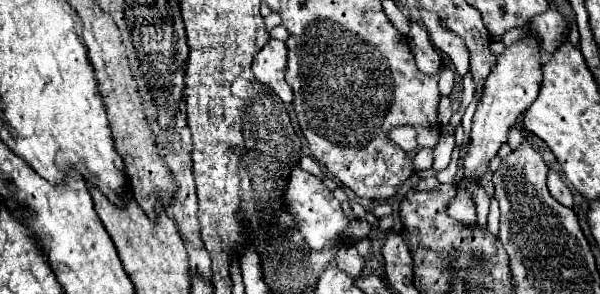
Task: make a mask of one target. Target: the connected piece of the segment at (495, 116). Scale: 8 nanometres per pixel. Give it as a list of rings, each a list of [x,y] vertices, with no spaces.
[[[535,39],[515,43],[499,55],[493,75],[489,75],[489,79],[485,81],[485,91],[473,117],[471,143],[469,143],[467,155],[463,157],[463,179],[457,183],[457,193],[447,207],[447,215],[453,217],[457,223],[469,225],[469,227],[477,225],[477,207],[469,193],[469,185],[479,183],[479,179],[485,175],[489,161],[497,155],[499,147],[507,143],[509,129],[515,125],[517,117],[537,97],[539,85],[541,85],[541,61],[539,61],[539,43]]]

